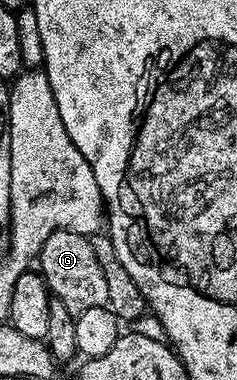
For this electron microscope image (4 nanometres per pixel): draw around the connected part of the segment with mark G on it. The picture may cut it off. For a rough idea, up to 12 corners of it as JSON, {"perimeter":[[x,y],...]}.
{"perimeter":[[52,232],[38,271],[75,317],[108,303],[89,237]]}

